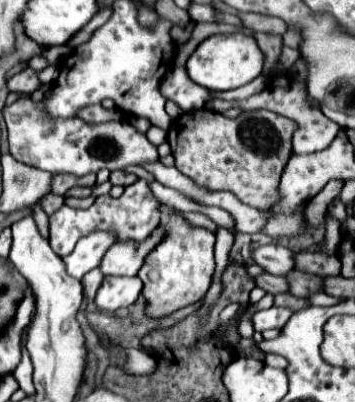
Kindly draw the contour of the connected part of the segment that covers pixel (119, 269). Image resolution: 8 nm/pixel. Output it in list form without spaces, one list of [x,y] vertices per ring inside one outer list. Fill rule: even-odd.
[[[159,225],[159,227],[155,227],[155,231],[151,231],[149,239],[143,239],[143,243],[117,241],[103,255],[103,261],[101,261],[103,275],[105,277],[111,277],[111,275],[129,275],[129,277],[137,275],[137,271],[141,269],[145,257],[151,253],[153,247],[159,245],[163,235],[165,235],[165,231]]]

